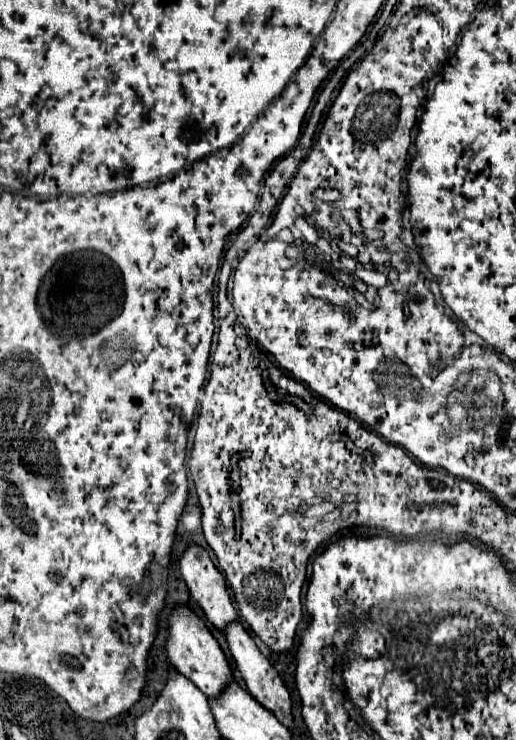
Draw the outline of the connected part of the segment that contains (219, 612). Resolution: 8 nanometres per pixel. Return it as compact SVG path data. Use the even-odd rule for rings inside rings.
M188 544L182 558L180 558L180 572L182 572L182 578L186 580L188 588L190 588L190 594L192 598L198 602L198 606L204 610L206 618L218 628L218 630L224 630L224 626L232 620L236 620L236 610L232 606L232 600L230 600L230 594L226 590L226 578L222 576L222 572L212 564L212 558L208 554L206 548L202 548L200 544Z

